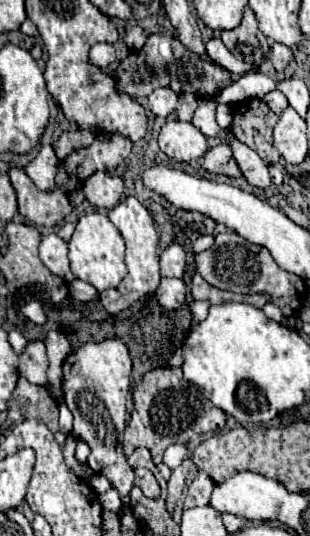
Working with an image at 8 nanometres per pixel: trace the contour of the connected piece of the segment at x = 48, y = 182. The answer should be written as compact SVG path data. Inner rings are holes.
M47 143L39 149L39 153L35 155L35 159L25 167L27 175L33 179L33 183L43 189L43 191L49 191L53 187L53 181L55 181L55 171L57 171L57 155L53 151L53 147Z

